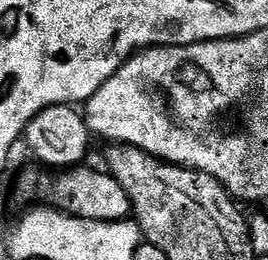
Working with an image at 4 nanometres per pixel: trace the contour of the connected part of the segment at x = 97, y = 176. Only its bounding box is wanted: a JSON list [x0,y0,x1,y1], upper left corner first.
[17,165,133,224]

